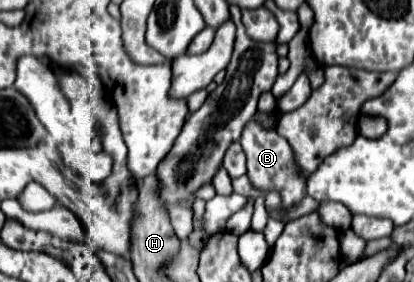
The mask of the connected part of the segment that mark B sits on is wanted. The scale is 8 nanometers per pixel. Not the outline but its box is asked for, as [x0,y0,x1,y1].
[240,121,306,207]

